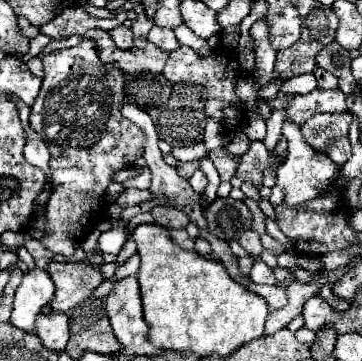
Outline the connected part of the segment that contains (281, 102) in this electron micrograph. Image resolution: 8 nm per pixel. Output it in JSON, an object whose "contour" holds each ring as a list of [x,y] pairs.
{"contour":[[[340,88],[334,90],[314,90],[308,94],[296,94],[296,96],[276,96],[270,98],[268,104],[278,110],[286,108],[286,118],[304,124],[308,118],[320,112],[346,112],[346,94]]]}

